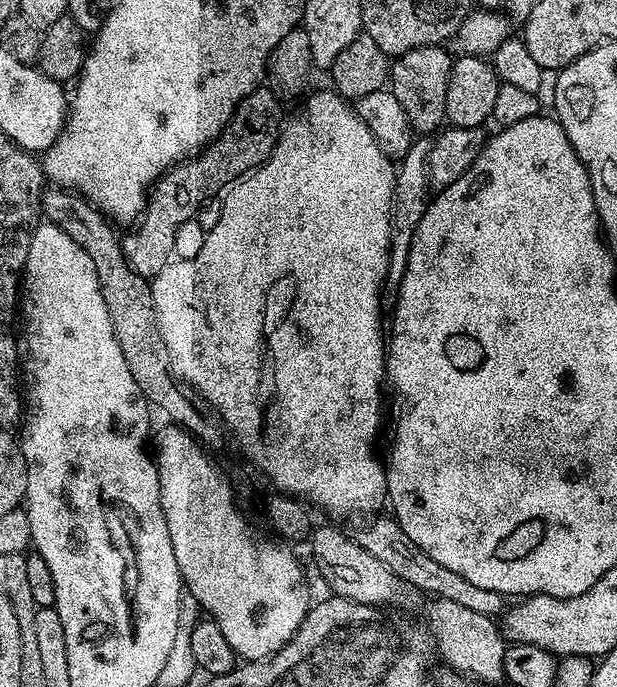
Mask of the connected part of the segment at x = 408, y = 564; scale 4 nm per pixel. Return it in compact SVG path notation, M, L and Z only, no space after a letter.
M378 516L369 519L372 520L370 522L355 523L358 525L353 529L351 528L350 535L356 544L362 546L363 549L369 550L370 554L374 554L376 558L394 570L404 583L411 587L413 585L426 592L432 592L431 595L440 597L441 599L457 602L460 606L466 606L467 609L475 610L477 614L482 614L483 616L496 618L505 611L506 600L501 593L494 590L486 590L482 586L474 586L472 582L466 581L466 578L462 578L460 574L455 574L452 570L446 570L445 567L439 566L428 556L419 556L417 553L410 551L409 547L403 542L404 532L400 524L393 517L382 517Z

